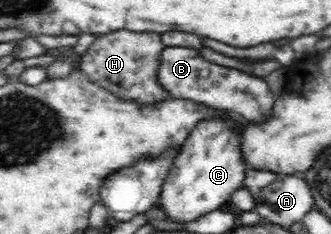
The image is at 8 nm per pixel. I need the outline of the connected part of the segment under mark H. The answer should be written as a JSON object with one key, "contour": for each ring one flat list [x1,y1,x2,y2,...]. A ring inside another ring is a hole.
{"contour":[[110,31,95,36,94,42,85,54,78,59,77,70,85,72,92,82,108,91,121,96,122,99,134,99,138,103,154,103,168,99,169,95,156,80,158,57,164,44,160,33,134,33,134,31]]}

